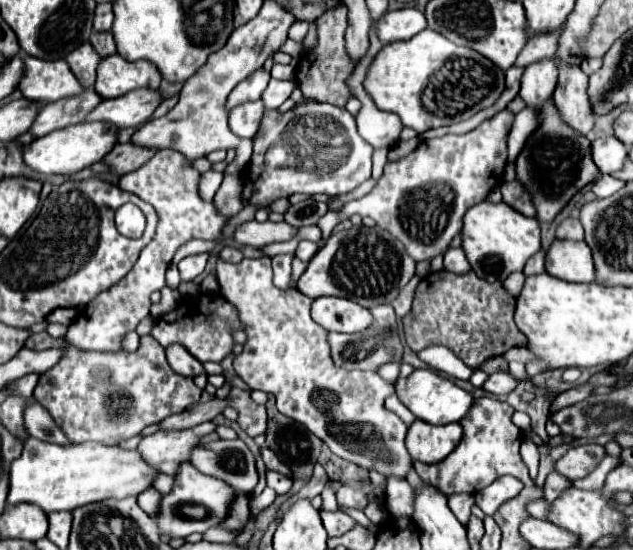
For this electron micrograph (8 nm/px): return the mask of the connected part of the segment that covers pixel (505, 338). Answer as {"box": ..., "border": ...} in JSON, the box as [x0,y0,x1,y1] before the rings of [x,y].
{"box":[402,269,526,369],"border":[[[442,269],[420,281],[412,311],[402,319],[404,337],[414,353],[428,345],[444,345],[468,367],[476,369],[486,359],[526,341],[514,323],[514,307],[516,299],[500,283],[490,285],[474,271],[456,275]]]}

